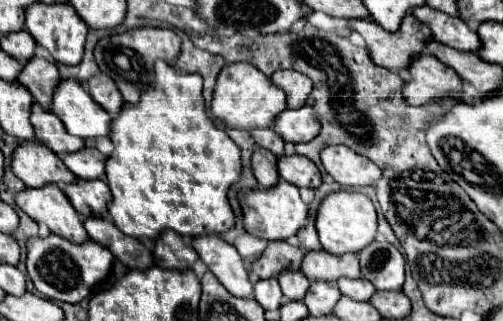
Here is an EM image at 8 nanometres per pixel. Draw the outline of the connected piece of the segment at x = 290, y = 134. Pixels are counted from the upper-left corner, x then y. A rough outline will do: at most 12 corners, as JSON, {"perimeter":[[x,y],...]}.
{"perimeter":[[311,106],[283,110],[273,130],[285,142],[313,140],[321,124]]}

